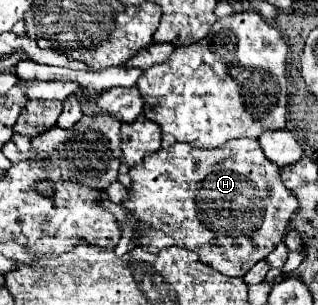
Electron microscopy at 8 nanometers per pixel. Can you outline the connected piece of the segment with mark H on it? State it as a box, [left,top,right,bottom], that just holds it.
[121,138,297,278]

